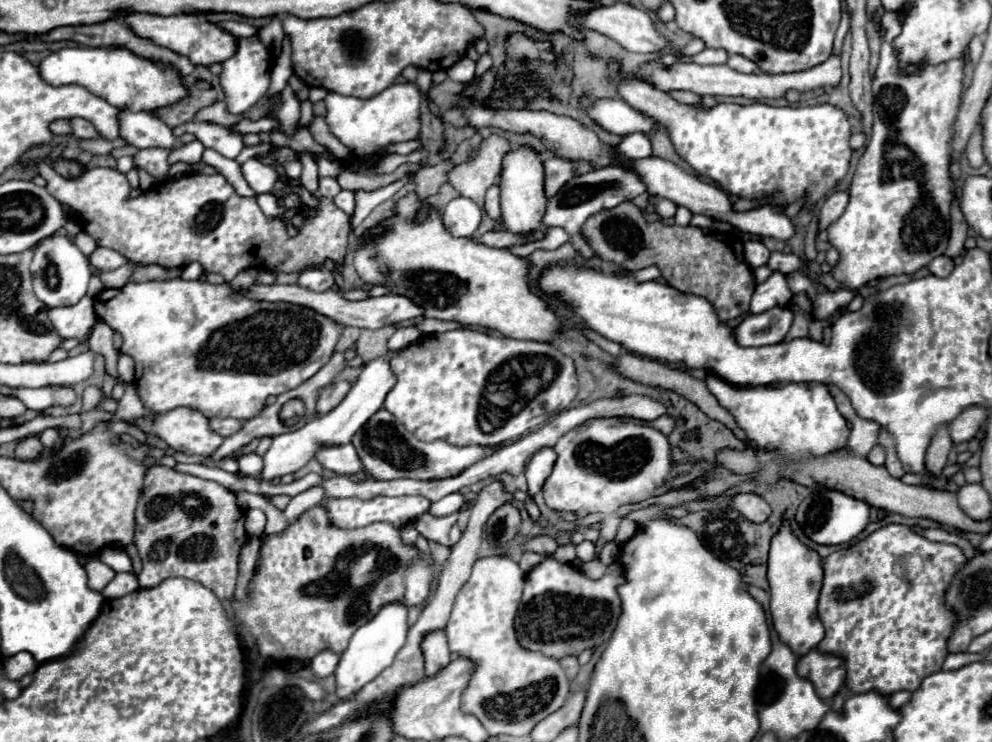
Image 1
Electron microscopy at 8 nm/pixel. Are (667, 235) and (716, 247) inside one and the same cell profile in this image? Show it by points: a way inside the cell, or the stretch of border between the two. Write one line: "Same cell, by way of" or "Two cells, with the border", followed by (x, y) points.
Same cell, by way of (680, 254)

